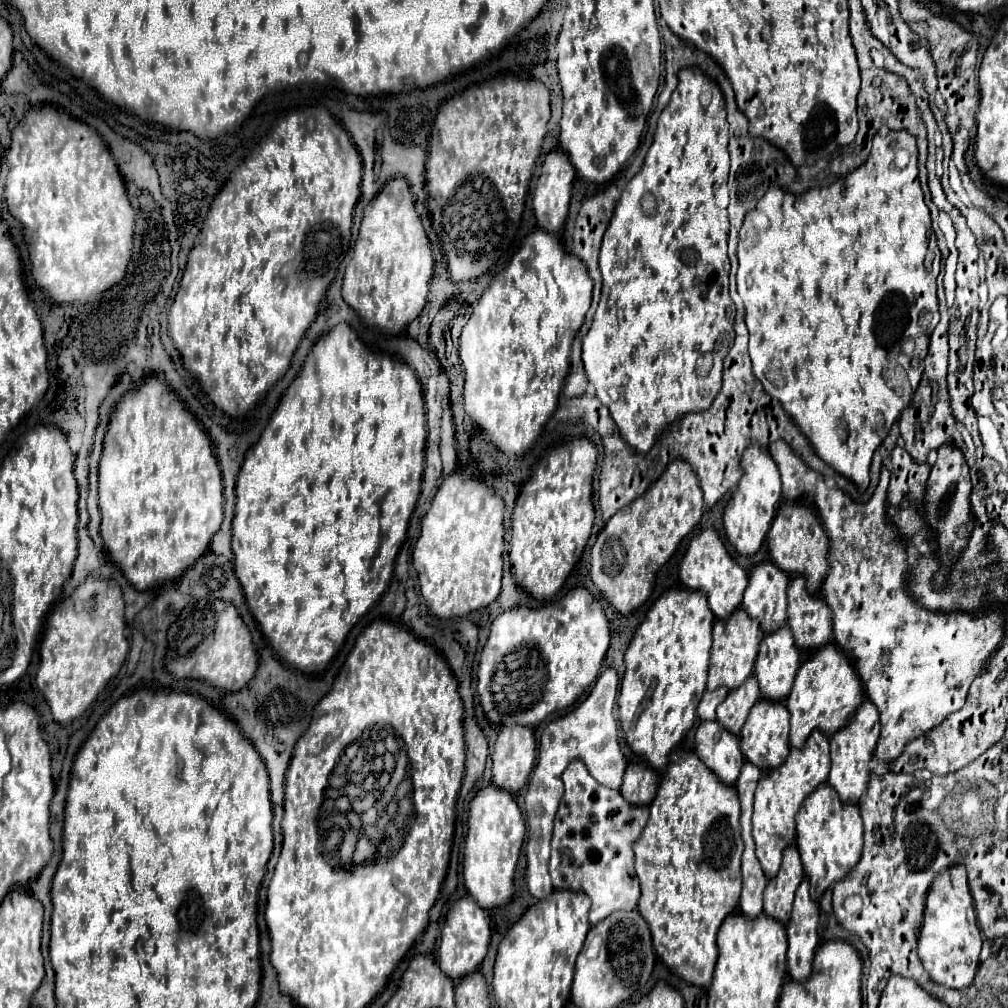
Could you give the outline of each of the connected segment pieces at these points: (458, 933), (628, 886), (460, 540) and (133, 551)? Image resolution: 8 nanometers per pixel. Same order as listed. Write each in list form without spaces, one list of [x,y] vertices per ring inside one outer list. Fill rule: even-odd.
[[[469,895],[459,899],[451,907],[451,911],[447,915],[447,921],[443,925],[439,953],[437,953],[441,971],[449,979],[453,979],[453,981],[461,981],[465,975],[471,975],[483,963],[483,959],[487,955],[487,949],[489,949],[489,939],[491,939],[491,919],[489,919],[489,913],[485,909],[477,907],[473,897],[469,897]]]
[[[571,763],[563,775],[565,793],[555,817],[549,873],[555,889],[583,891],[591,899],[589,923],[597,925],[613,911],[633,911],[639,901],[633,843],[641,837],[649,809],[627,805],[619,791],[599,785],[583,763]]]
[[[463,469],[453,471],[443,479],[429,513],[421,525],[421,537],[413,551],[413,567],[419,575],[421,595],[425,597],[429,615],[437,619],[463,617],[471,611],[487,607],[501,591],[501,569],[503,569],[503,501],[497,497],[493,487],[479,479],[469,479]]]
[[[157,375],[129,391],[111,415],[99,463],[99,509],[99,533],[107,553],[137,591],[179,579],[207,553],[213,535],[223,523],[223,481],[211,439]]]

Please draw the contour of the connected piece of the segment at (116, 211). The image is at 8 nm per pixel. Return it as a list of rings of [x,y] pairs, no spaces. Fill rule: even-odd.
[[[35,107],[15,127],[7,163],[5,199],[9,213],[21,223],[35,285],[45,291],[55,305],[75,305],[91,303],[121,283],[133,255],[135,215],[125,193],[123,177],[99,133],[87,123],[71,119],[61,109]]]

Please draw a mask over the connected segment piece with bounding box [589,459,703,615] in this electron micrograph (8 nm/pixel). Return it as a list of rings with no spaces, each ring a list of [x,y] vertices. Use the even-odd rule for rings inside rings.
[[[673,461],[645,495],[623,507],[603,531],[591,551],[591,579],[601,597],[621,615],[631,615],[641,607],[655,583],[661,565],[675,553],[677,545],[695,529],[703,515],[703,491],[697,475],[685,461]]]

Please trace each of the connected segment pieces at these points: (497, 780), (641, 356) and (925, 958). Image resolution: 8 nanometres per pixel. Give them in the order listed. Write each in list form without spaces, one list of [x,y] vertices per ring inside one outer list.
[[[529,727],[501,729],[493,749],[493,785],[509,793],[521,791],[535,765],[535,737]]]
[[[685,67],[679,71],[679,85],[671,95],[669,105],[663,109],[659,117],[659,125],[655,131],[653,145],[647,153],[645,165],[641,171],[629,181],[625,191],[621,193],[621,199],[615,207],[613,219],[605,231],[601,255],[599,255],[599,269],[603,277],[603,291],[601,301],[597,305],[593,323],[581,341],[581,359],[585,365],[587,381],[593,385],[597,399],[609,407],[609,413],[613,421],[619,427],[619,433],[623,441],[635,451],[635,453],[649,453],[651,447],[657,441],[657,435],[663,433],[671,423],[681,419],[687,413],[705,411],[721,391],[721,379],[723,379],[723,359],[729,353],[727,341],[733,345],[733,323],[731,317],[727,317],[727,309],[733,309],[733,301],[729,295],[729,257],[727,257],[727,233],[729,233],[729,219],[727,219],[727,203],[729,203],[729,191],[727,191],[727,173],[729,173],[729,151],[727,151],[727,139],[729,139],[729,123],[725,113],[725,101],[715,83],[711,83],[703,71],[695,67]]]
[[[953,865],[941,871],[931,883],[925,905],[925,917],[919,933],[919,957],[933,981],[953,989],[965,989],[975,977],[979,953],[981,931],[977,927],[973,897],[967,885],[967,871],[963,865]]]

